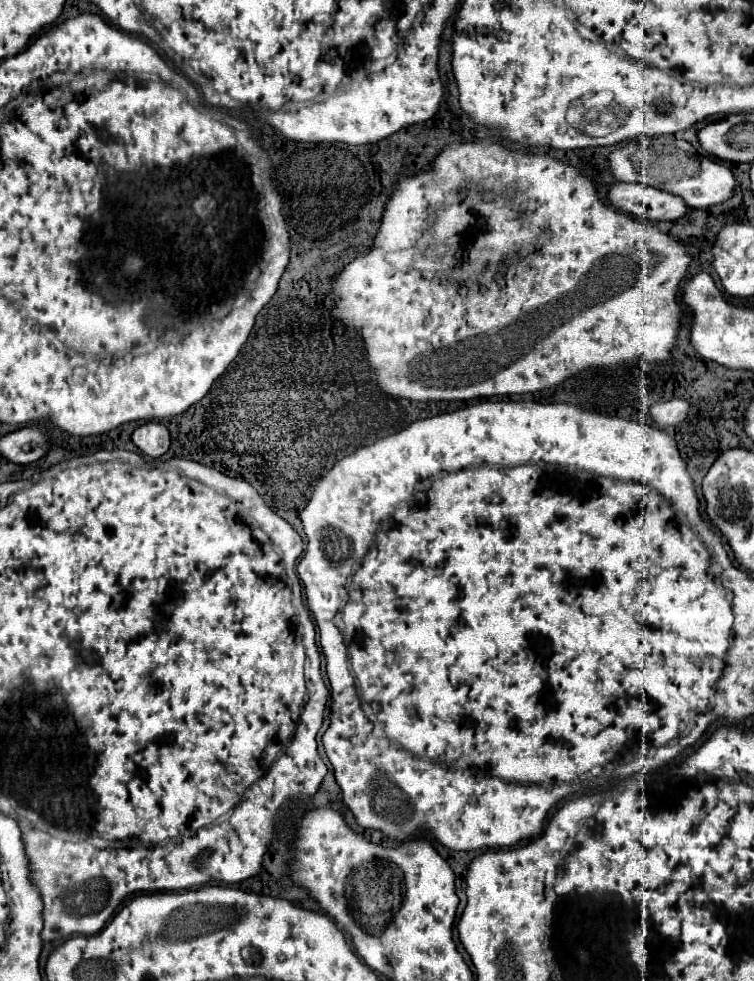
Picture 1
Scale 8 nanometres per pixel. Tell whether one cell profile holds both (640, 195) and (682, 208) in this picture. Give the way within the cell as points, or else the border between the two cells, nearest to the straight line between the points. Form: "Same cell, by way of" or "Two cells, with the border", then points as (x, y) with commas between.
Same cell, by way of (660, 197)

